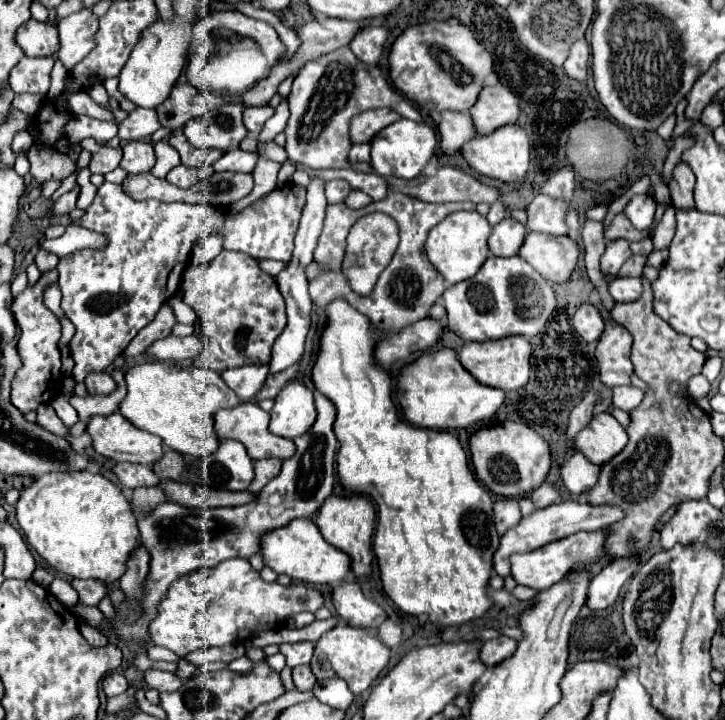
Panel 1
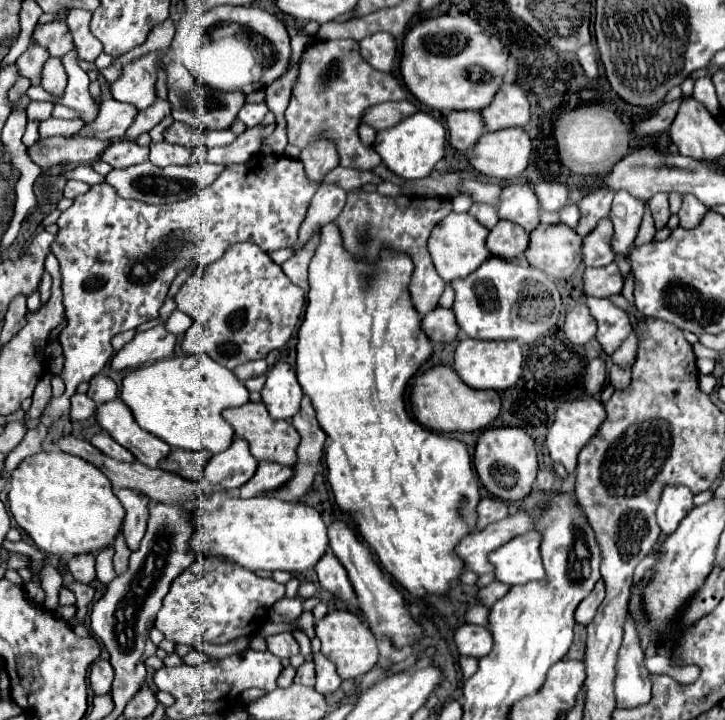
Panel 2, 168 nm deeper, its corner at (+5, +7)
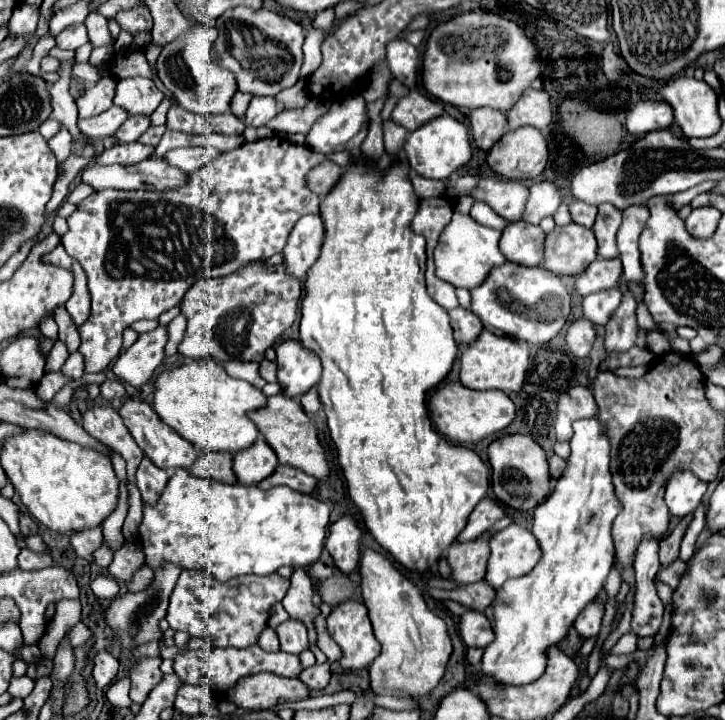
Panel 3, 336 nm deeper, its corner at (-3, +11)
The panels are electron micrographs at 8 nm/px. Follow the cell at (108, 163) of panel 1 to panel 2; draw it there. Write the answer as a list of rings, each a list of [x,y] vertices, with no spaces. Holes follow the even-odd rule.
[[[49,137],[39,139],[29,147],[29,157],[43,171],[59,165],[61,161],[69,163],[93,163],[109,147],[107,141],[97,141],[89,137]]]

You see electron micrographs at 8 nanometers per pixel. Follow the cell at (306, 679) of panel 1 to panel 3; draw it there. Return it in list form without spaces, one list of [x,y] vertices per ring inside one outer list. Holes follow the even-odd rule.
[[[325,663],[325,665],[307,667],[307,669],[303,669],[301,675],[299,675],[299,679],[301,679],[309,689],[315,689],[315,691],[325,689],[327,683],[329,683],[329,677],[331,677],[331,673],[329,673],[329,665],[327,665],[327,663]]]

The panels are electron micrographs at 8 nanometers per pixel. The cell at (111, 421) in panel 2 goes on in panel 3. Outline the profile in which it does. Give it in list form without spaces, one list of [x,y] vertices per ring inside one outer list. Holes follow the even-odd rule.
[[[125,401],[125,405],[119,409],[119,415],[123,417],[129,433],[133,435],[133,439],[137,441],[137,445],[143,449],[143,453],[159,467],[167,469],[189,469],[195,461],[197,461],[197,449],[183,437],[179,437],[175,433],[175,429],[171,429],[169,425],[165,425],[159,415],[153,411],[153,407],[145,401]]]

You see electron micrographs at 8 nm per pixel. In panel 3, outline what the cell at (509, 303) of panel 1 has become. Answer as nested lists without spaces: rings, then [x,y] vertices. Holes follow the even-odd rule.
[[[505,263],[491,271],[487,283],[483,283],[479,289],[471,289],[471,311],[481,317],[487,331],[523,339],[533,345],[543,345],[557,337],[569,317],[569,309],[571,299],[561,279],[541,267]]]

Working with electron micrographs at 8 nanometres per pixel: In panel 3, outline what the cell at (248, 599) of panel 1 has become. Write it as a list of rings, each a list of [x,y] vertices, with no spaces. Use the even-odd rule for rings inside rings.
[[[183,571],[171,593],[167,621],[171,629],[187,631],[191,637],[203,637],[215,647],[251,647],[267,627],[269,609],[285,597],[287,589],[289,579],[279,573],[267,577],[235,577],[221,583],[215,577],[207,577],[207,573]]]

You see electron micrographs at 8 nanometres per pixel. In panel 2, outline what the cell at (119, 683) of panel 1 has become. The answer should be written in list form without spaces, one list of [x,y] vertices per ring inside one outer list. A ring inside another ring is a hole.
[[[95,661],[91,665],[91,673],[89,673],[89,683],[91,689],[95,691],[95,695],[105,695],[111,693],[111,683],[113,683],[113,667],[109,661]]]

